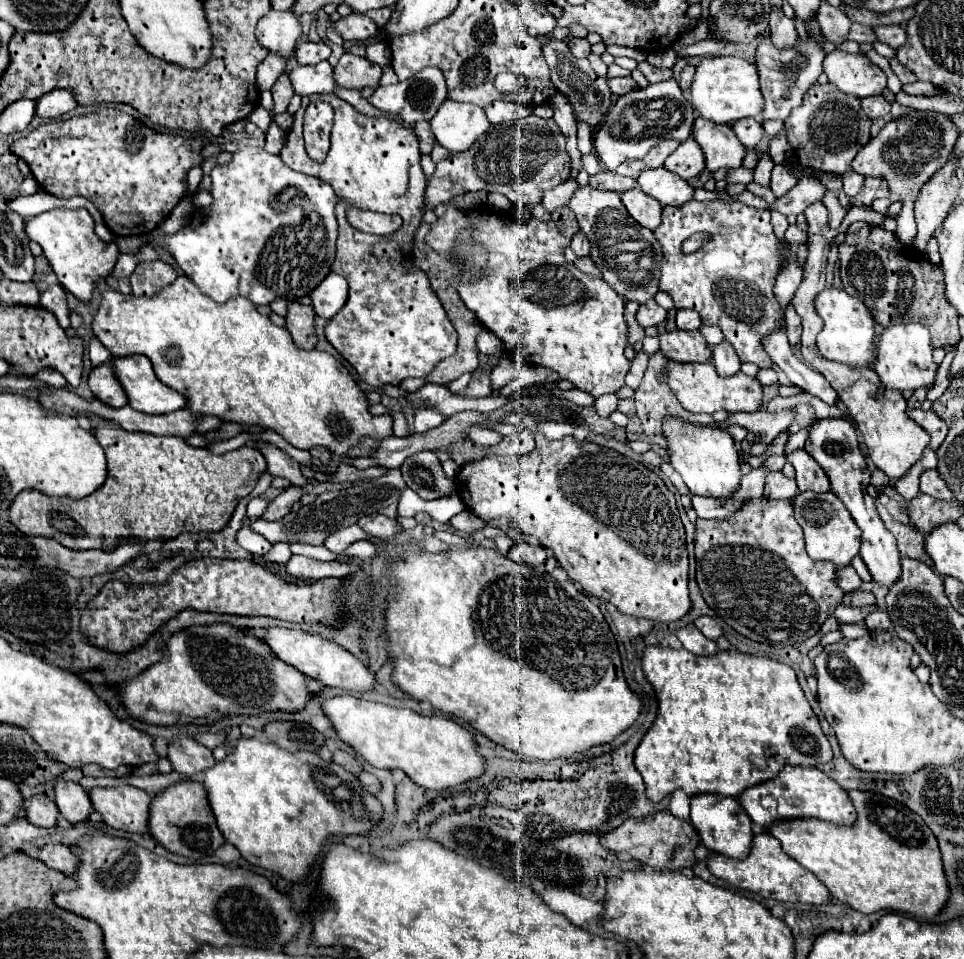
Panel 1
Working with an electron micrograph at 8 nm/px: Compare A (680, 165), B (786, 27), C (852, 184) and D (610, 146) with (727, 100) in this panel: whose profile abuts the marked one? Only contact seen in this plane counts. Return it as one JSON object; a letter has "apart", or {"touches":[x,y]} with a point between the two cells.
{"A":"apart","B":"apart","C":"apart","D":{"touches":[692,105]}}

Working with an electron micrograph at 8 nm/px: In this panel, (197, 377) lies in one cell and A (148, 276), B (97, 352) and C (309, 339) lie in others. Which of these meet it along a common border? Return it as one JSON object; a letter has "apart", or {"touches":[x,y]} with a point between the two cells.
{"A":{"touches":[157,292]},"B":{"touches":[103,344]},"C":{"touches":[295,343]}}

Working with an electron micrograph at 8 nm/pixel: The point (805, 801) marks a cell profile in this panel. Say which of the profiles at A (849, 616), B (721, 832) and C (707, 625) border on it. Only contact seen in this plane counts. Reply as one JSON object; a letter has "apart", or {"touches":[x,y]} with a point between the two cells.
{"A":"apart","B":{"touches":[745,810]},"C":"apart"}

